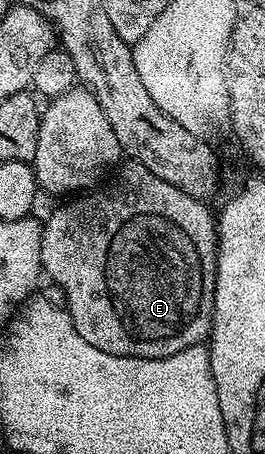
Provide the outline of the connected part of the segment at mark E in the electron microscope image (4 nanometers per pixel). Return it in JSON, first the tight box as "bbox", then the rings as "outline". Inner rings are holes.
{"bbox":[40,161,218,358],"outline":[[[129,161],[127,165],[124,167],[121,165],[115,171],[117,174],[113,182],[105,181],[99,188],[93,189],[91,192],[81,193],[68,200],[73,200],[73,202],[68,202],[65,206],[60,204],[55,207],[53,216],[48,222],[43,223],[40,231],[40,239],[42,240],[40,264],[43,273],[47,277],[49,274],[60,285],[60,290],[64,293],[65,300],[68,301],[66,303],[68,315],[72,317],[72,323],[78,336],[82,336],[82,340],[86,340],[86,344],[94,344],[94,348],[119,358],[165,358],[166,356],[174,356],[191,346],[199,346],[211,335],[210,268],[215,267],[218,253],[217,219],[214,217],[213,211],[211,214],[204,207],[207,205],[201,199],[186,196],[186,192],[174,188],[174,184],[166,184],[166,180],[158,180],[158,176],[154,176],[154,172],[142,168],[142,164]]]}

